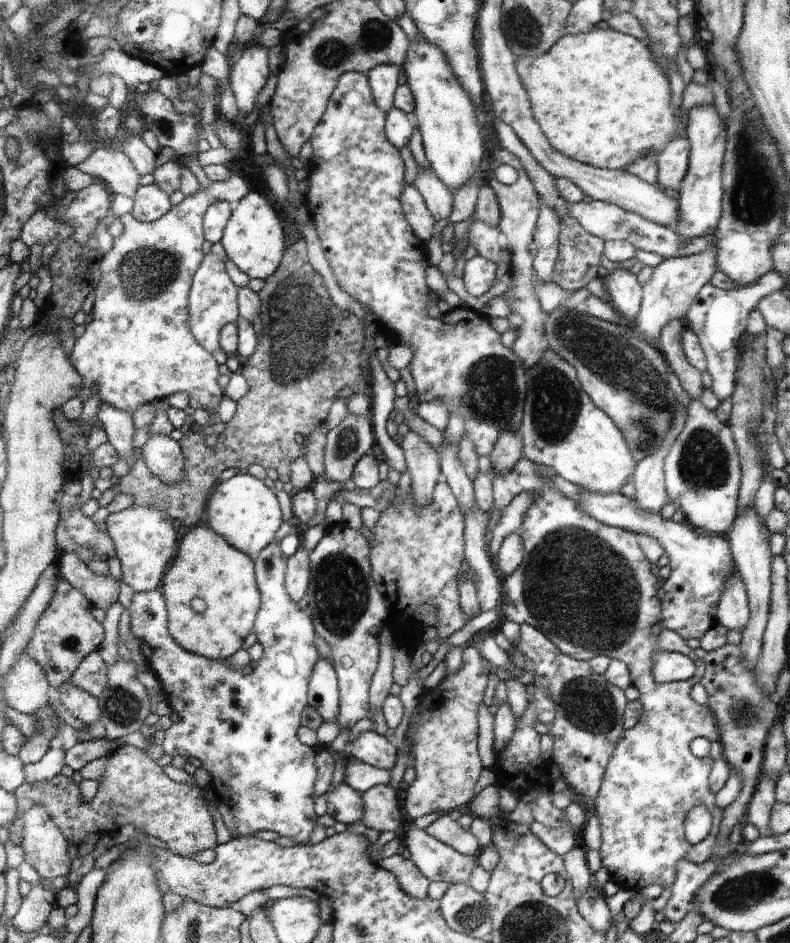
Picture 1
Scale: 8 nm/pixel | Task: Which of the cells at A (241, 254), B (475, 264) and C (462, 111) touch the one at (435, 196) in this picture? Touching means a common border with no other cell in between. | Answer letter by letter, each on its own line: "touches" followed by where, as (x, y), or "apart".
A: apart
B: apart
C: touches (439, 179)

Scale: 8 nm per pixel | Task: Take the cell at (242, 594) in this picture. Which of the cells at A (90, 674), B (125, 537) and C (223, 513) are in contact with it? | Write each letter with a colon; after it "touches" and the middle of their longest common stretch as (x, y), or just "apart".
A: apart
B: touches (169, 565)
C: touches (226, 540)

